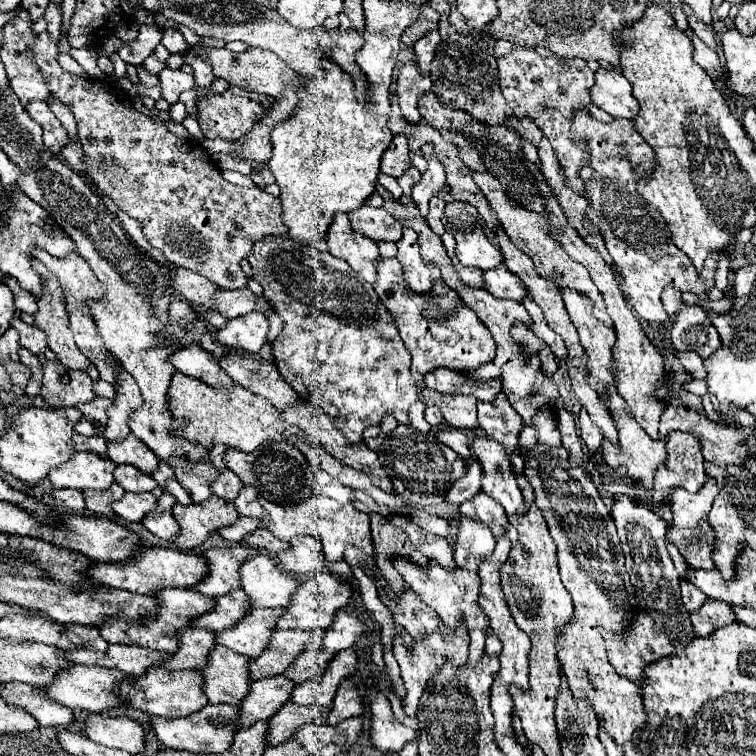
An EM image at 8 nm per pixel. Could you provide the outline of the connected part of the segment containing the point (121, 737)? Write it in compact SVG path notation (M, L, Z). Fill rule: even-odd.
M87 714L83 734L103 746L125 750L129 754L139 754L147 748L143 724L127 716L109 718L103 714Z

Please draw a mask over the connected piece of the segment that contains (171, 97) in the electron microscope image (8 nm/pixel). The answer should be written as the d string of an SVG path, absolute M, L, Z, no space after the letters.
M165 68L163 72L159 72L159 78L161 78L161 96L169 104L175 104L179 100L179 94L183 90L191 90L195 86L193 76L191 74L185 74L183 70Z

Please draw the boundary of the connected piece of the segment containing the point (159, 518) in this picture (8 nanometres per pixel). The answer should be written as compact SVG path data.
M163 492L163 496L159 498L159 504L157 504L157 510L153 510L149 516L145 516L141 520L147 530L151 530L155 536L159 536L165 542L173 542L173 536L179 532L179 526L177 526L175 518L171 516L173 504L175 504L175 498L169 496L167 492Z

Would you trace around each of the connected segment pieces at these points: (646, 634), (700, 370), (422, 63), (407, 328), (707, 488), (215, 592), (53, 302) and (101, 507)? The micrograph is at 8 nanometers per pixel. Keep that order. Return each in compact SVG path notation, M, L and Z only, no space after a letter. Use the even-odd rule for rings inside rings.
M637 608L637 614L629 622L629 630L625 630L623 634L613 636L609 630L601 630L601 634L605 636L607 656L609 656L609 662L613 664L613 668L617 670L617 674L635 682L637 686L641 686L641 682L643 682L643 668L647 664L651 664L663 656L671 656L675 652L665 628L661 624L657 624L649 614L645 614L643 608Z
M687 352L687 354L677 354L677 358L683 362L683 366L687 368L689 374L693 374L695 379L704 379L707 376L707 370L703 366L703 358L695 352Z
M429 32L427 36L423 36L423 40L419 40L415 46L413 46L413 52L415 52L415 64L419 66L419 72L421 76L427 76L429 72L429 64L435 56L435 46L439 44L441 36L439 32Z
M385 258L377 262L377 280L373 282L373 290L393 316L399 336L413 358L411 374L417 384L423 384L425 374L437 366L475 370L495 358L493 336L487 328L483 328L483 324L479 324L475 312L459 302L455 292L451 292L443 280L435 282L435 292L431 292L431 296L415 296L409 288L403 288L403 272L399 262L395 258Z
M707 478L707 482L701 486L699 492L695 494L689 494L687 490L683 488L677 488L673 490L673 496L671 496L671 528L667 530L667 540L679 548L679 552L683 554L685 562L699 570L707 570L707 568L713 568L713 560L711 560L711 544L713 544L713 532L711 532L711 526L707 524L707 512L711 510L711 504L717 496L717 484L715 480Z
M231 546L231 548L213 548L207 550L203 556L209 564L209 576L201 580L193 590L203 592L207 596L225 596L235 588L241 588L241 576L239 568L255 556L255 548L245 546Z
M31 260L31 266L43 280L43 296L37 300L35 326L47 334L49 348L55 352L59 362L73 370L85 370L91 362L71 340L67 310L63 308L63 290L59 288L59 282L45 270L39 260Z
M113 482L109 490L103 490L103 492L101 490L83 490L81 494L83 494L85 506L87 506L89 512L93 512L95 516L109 518L109 514L111 514L111 508L109 508L111 502L119 500L125 494L125 490L117 482Z

